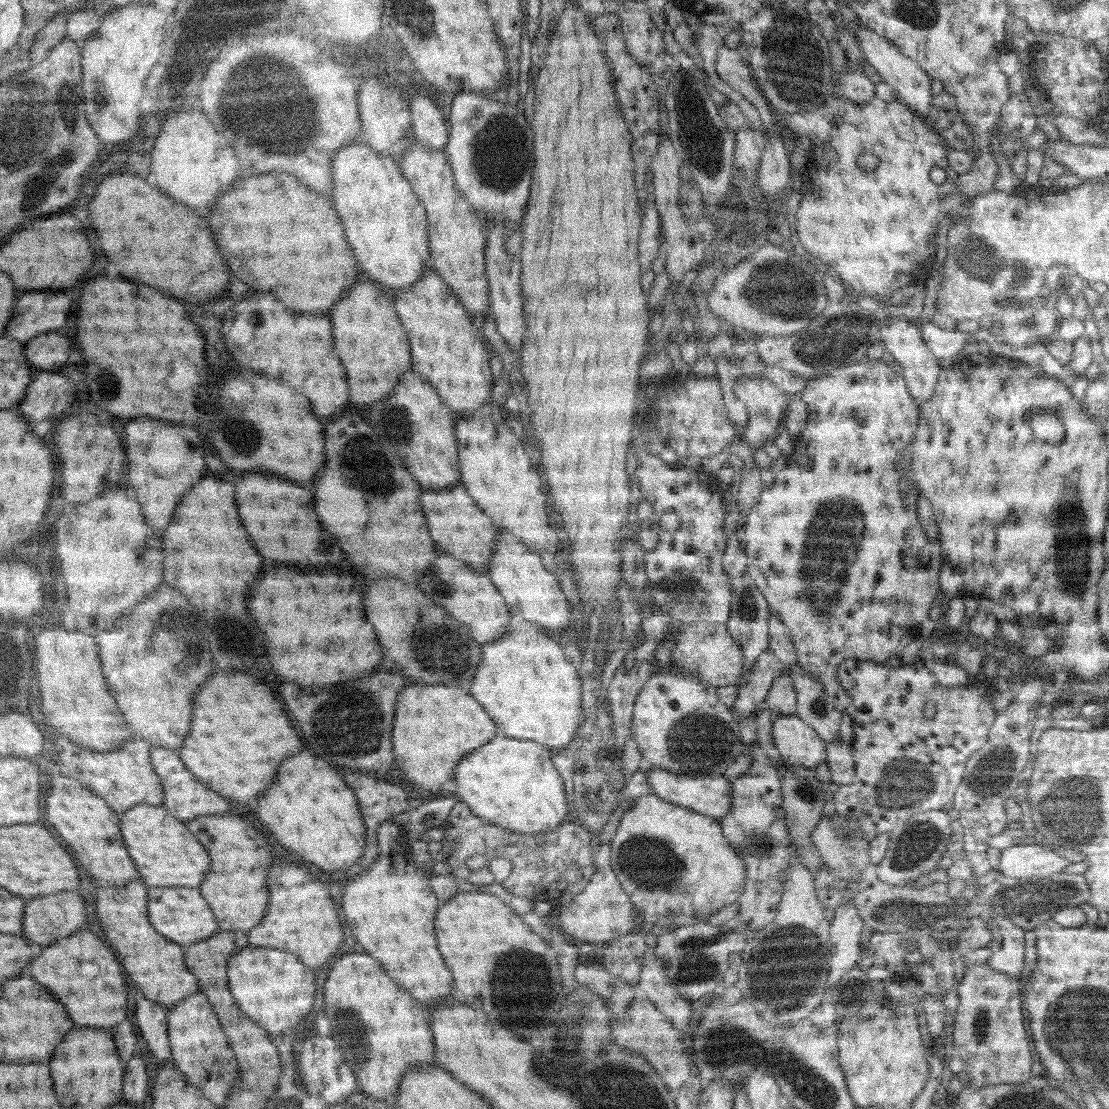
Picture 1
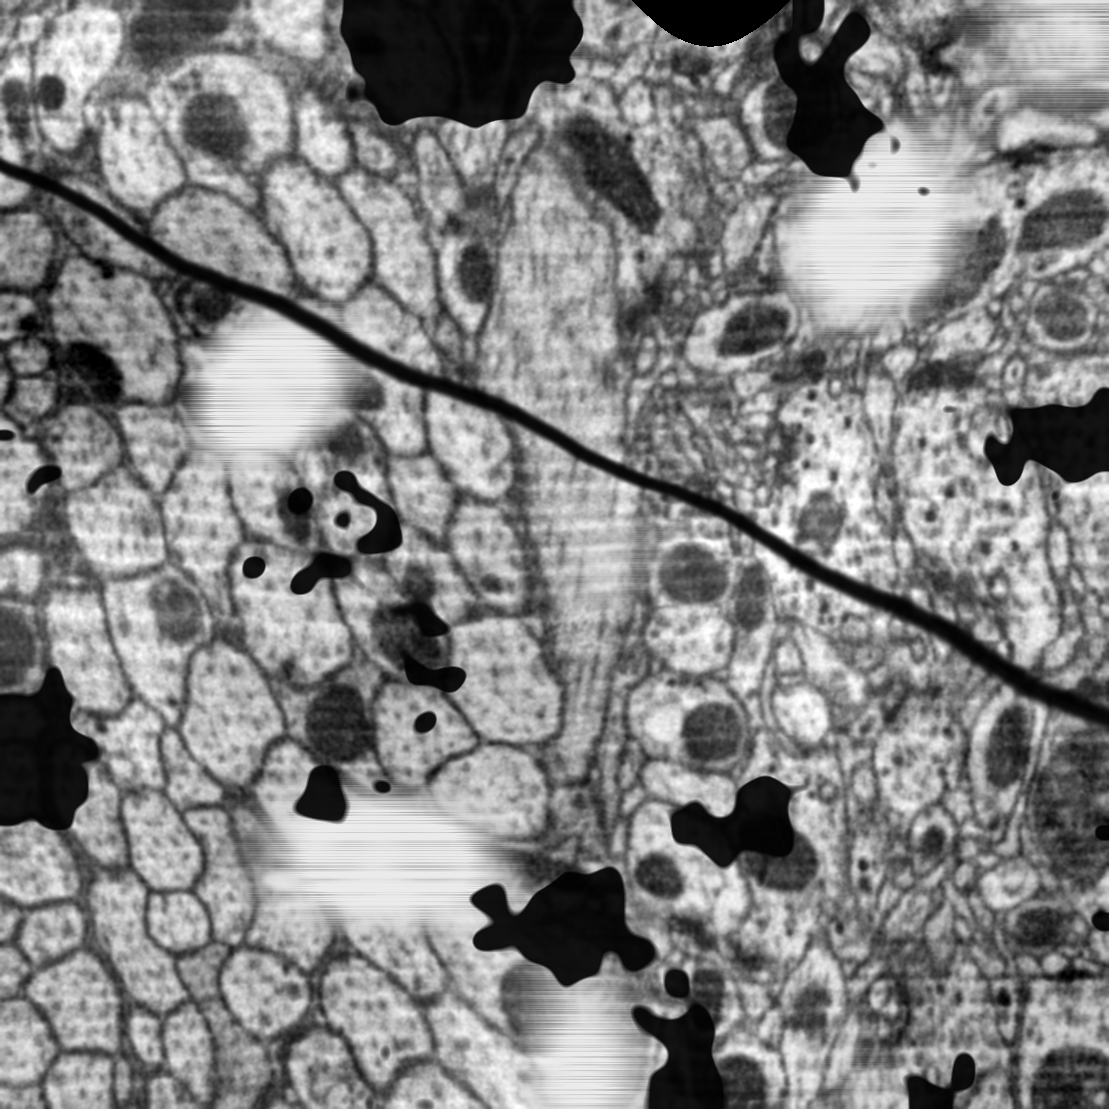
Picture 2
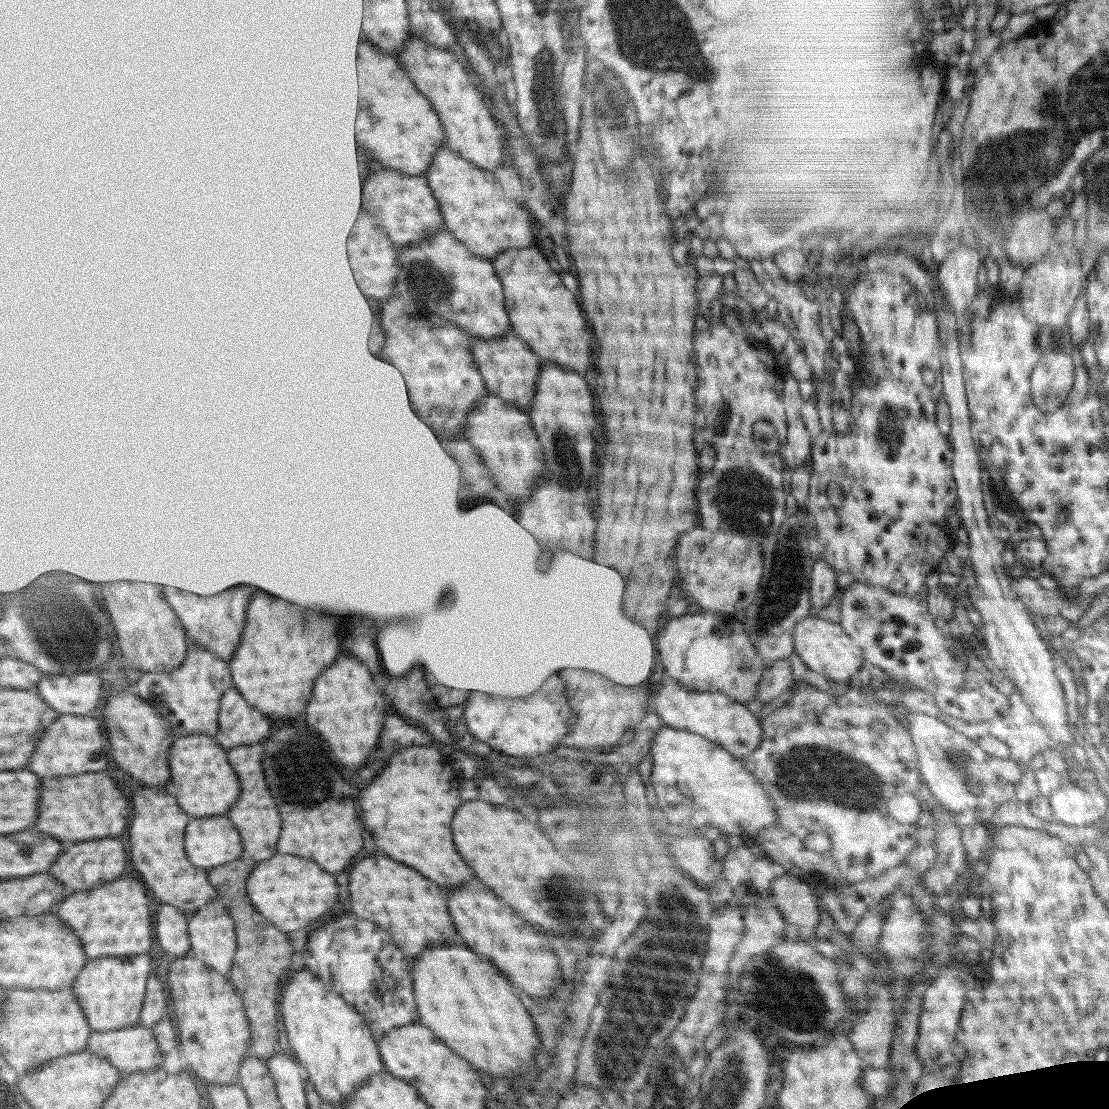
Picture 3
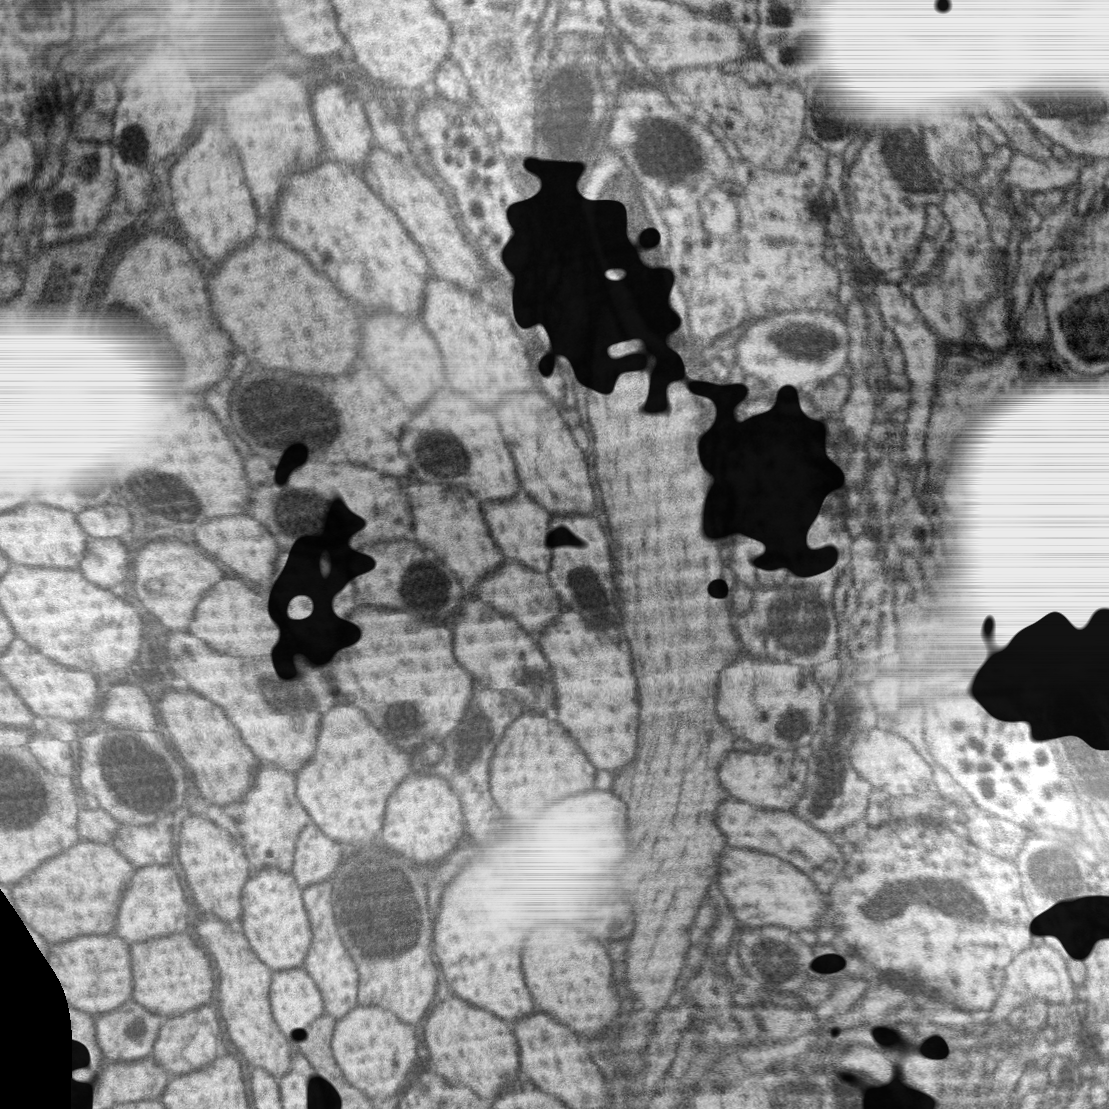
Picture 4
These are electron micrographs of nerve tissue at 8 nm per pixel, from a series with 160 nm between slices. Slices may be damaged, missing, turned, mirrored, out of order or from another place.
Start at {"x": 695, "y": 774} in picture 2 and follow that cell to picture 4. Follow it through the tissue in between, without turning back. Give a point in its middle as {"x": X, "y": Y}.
{"x": 780, "y": 833}

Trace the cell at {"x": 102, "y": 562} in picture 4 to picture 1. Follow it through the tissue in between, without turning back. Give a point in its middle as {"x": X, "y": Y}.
{"x": 51, "y": 395}

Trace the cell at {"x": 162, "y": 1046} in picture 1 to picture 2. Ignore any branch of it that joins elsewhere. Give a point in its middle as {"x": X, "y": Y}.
{"x": 146, "y": 1034}

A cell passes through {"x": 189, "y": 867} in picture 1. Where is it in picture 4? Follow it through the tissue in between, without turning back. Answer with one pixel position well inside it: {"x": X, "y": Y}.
{"x": 275, "y": 919}

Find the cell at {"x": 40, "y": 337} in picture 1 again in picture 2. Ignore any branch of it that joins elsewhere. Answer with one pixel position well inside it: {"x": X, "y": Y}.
{"x": 28, "y": 357}

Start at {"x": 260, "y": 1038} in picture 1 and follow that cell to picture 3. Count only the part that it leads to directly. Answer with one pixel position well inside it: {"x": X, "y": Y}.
{"x": 263, "y": 958}

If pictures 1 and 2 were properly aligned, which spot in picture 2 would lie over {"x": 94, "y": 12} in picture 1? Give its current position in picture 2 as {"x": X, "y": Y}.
{"x": 52, "y": 23}

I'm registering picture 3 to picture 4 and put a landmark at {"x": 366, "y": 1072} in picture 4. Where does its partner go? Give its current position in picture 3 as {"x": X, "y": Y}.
{"x": 270, "y": 906}

